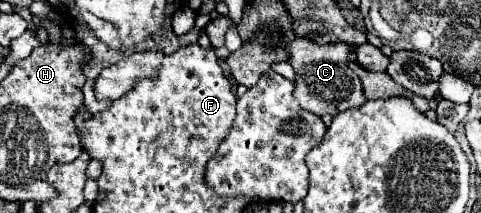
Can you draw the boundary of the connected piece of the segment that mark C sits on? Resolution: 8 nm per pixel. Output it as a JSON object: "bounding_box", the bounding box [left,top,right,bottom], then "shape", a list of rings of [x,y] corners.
{"bounding_box":[290,38,366,116],"shape":[[[296,38],[290,46],[290,64],[296,70],[296,88],[294,98],[300,102],[300,106],[316,116],[336,116],[338,112],[344,112],[348,108],[358,108],[366,102],[366,96],[362,92],[360,78],[348,68],[348,62],[352,62],[350,54],[352,48],[344,42],[334,42],[320,46],[308,38]]]}

